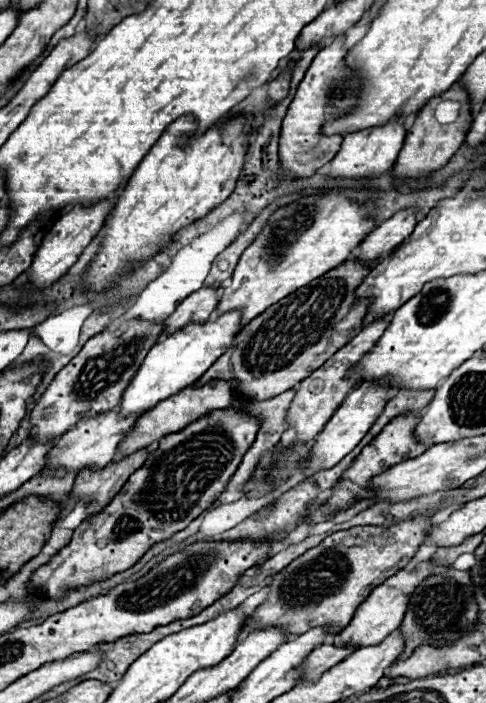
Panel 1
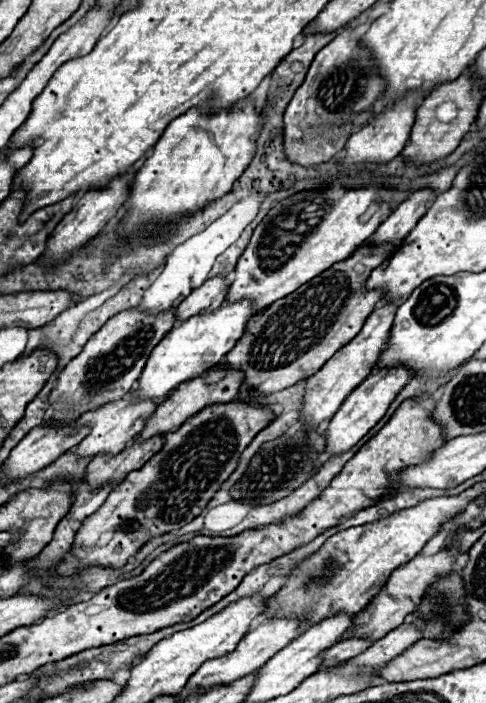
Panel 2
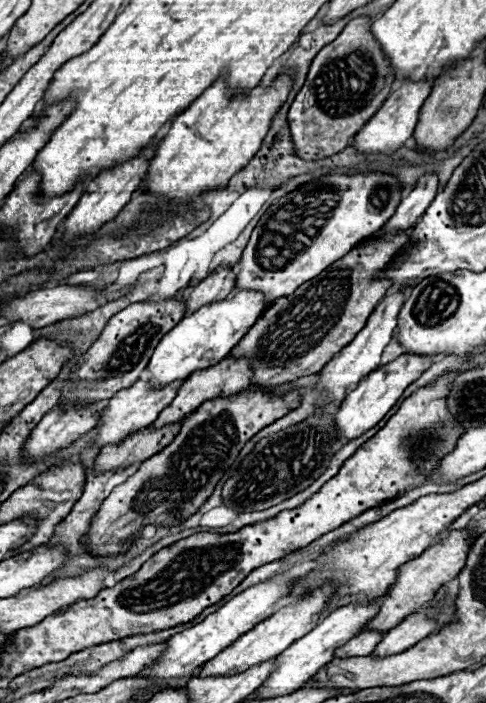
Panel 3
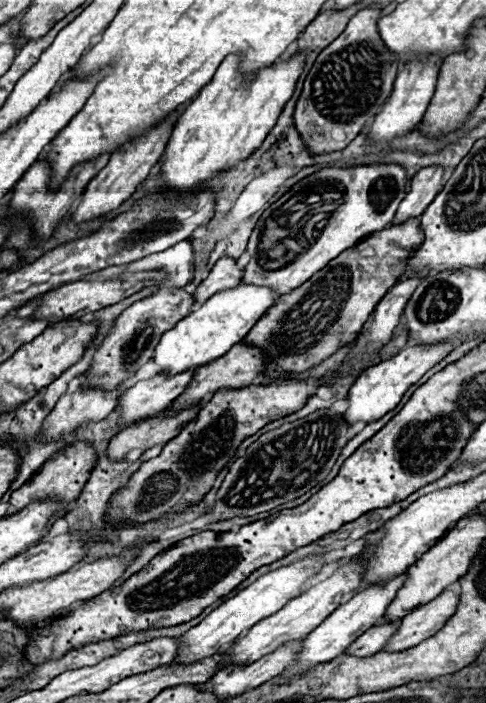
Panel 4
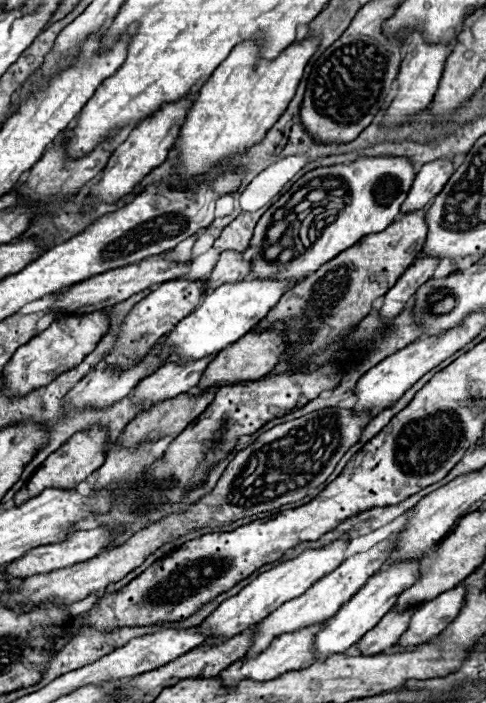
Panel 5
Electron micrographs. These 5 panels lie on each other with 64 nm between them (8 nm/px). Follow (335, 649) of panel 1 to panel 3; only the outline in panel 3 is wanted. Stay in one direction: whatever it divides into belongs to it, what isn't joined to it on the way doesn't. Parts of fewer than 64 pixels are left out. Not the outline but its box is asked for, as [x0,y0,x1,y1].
[336,630,384,656]

